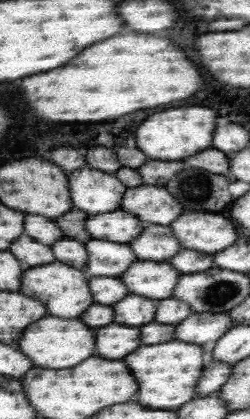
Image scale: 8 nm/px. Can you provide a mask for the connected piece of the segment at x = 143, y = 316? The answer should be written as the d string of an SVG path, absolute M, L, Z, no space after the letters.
M127 295L113 305L115 323L127 323L127 327L141 327L153 321L155 303L141 295Z

